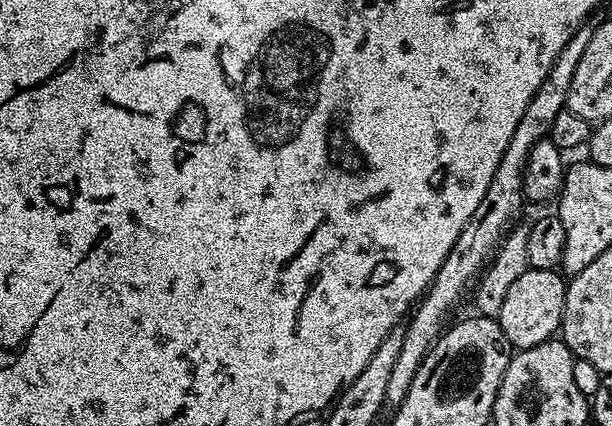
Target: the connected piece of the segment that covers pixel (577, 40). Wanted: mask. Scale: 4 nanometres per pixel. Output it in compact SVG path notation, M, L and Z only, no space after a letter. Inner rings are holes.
M591 25L580 26L578 32L574 32L574 36L562 48L562 52L558 52L550 72L546 72L546 80L542 80L542 88L538 88L538 92L534 92L534 100L526 104L526 112L522 112L522 120L518 120L518 128L514 128L514 136L510 136L510 144L506 144L506 152L486 188L486 196L482 196L482 204L474 208L474 216L470 216L466 228L462 228L462 236L458 236L454 248L450 248L450 256L446 256L442 268L438 268L436 278L415 307L411 315L413 318L404 330L402 352L398 354L398 361L394 364L394 372L390 372L390 384L386 388L386 402L389 407L399 406L400 401L408 395L414 376L424 362L424 358L432 351L441 334L453 321L452 313L455 312L456 305L467 294L469 297L470 291L488 269L510 227L520 218L518 217L520 209L523 208L524 202L526 203L524 165L530 156L530 148L534 148L538 140L549 137L551 128L554 127L554 120L567 107L570 80L574 80L578 60L582 60L582 52L586 52L586 44L590 44L592 32Z

